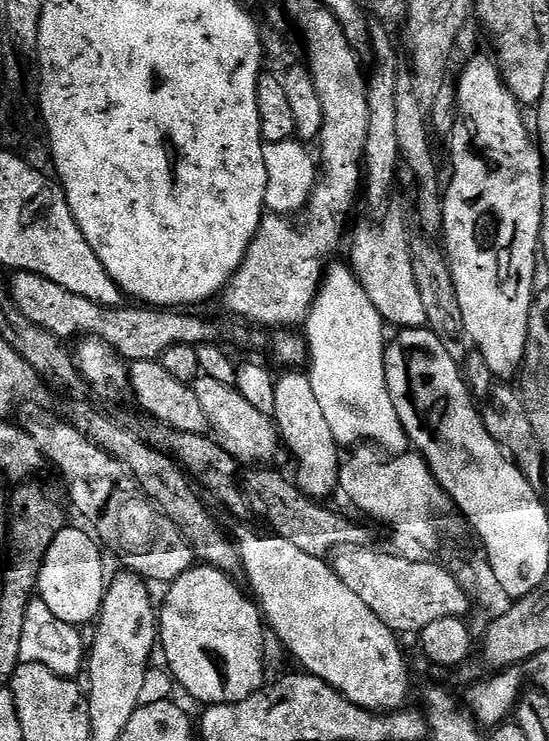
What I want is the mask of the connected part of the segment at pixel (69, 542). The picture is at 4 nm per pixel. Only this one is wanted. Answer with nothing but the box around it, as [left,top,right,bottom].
[38,526,106,626]

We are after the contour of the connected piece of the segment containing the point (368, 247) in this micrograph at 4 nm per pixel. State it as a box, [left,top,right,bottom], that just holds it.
[351,210,427,330]

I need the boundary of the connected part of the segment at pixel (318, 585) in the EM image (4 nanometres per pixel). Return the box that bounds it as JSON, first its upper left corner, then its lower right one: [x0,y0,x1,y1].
[234,526,409,713]

